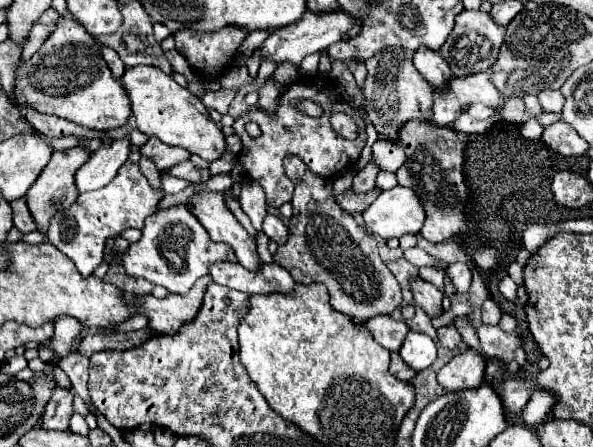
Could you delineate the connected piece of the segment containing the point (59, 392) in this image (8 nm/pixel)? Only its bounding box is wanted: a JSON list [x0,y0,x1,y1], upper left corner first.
[42,384,74,430]

